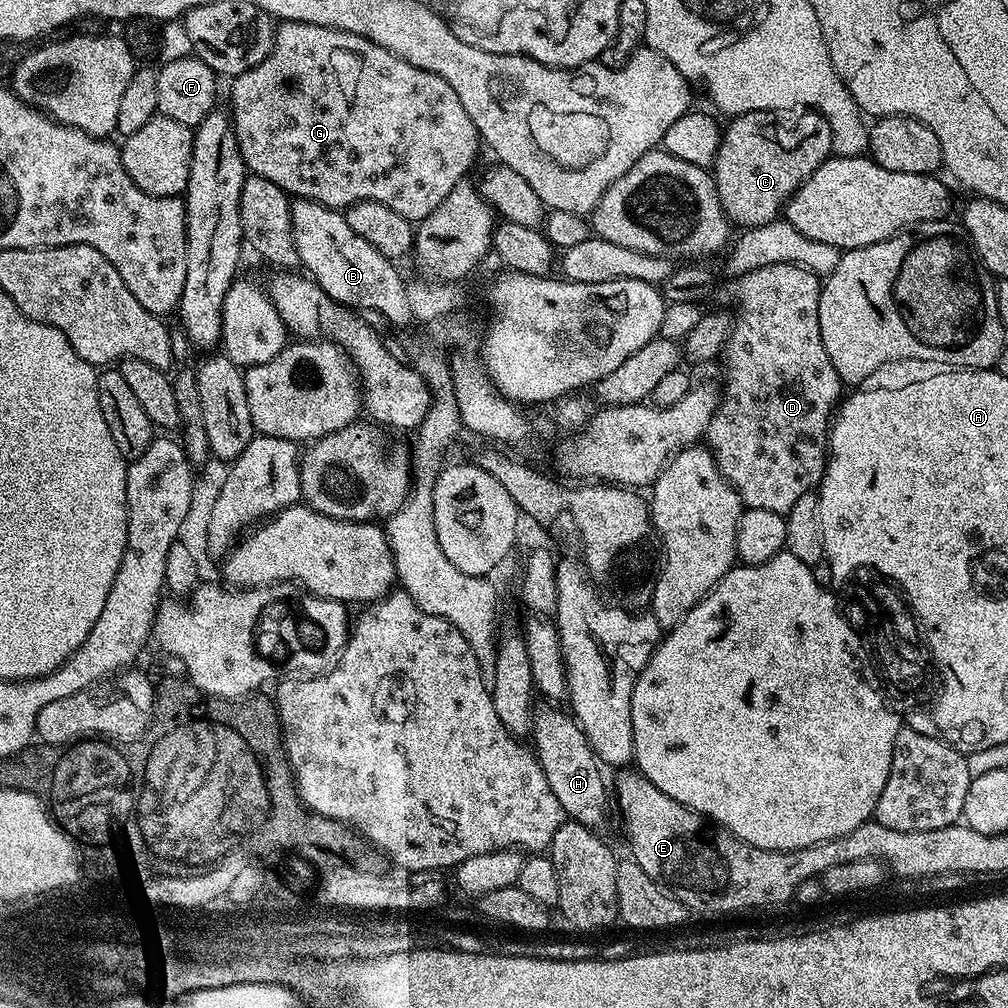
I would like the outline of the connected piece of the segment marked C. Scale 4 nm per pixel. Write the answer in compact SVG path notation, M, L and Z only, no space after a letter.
M810 108L751 112L731 117L727 123L710 171L716 177L722 210L741 229L777 219L802 182L833 155L830 126L824 115Z

